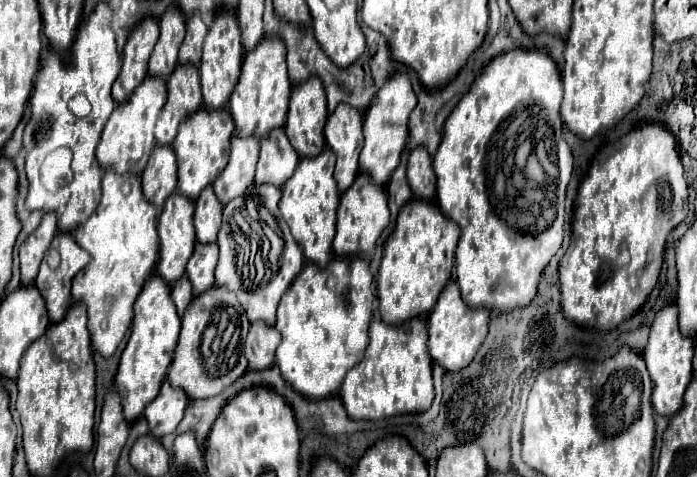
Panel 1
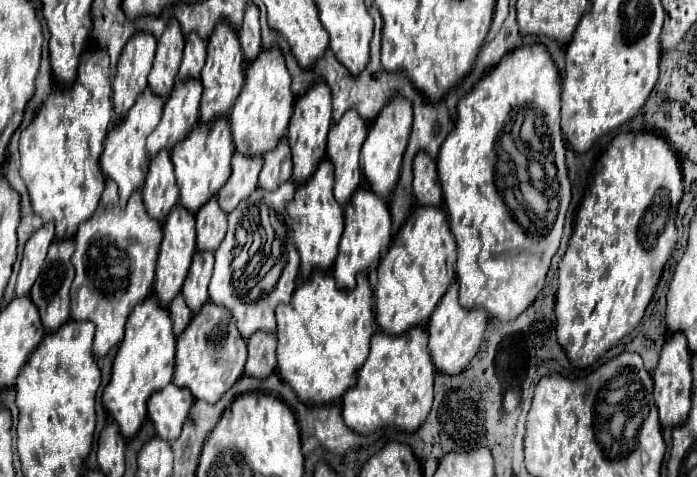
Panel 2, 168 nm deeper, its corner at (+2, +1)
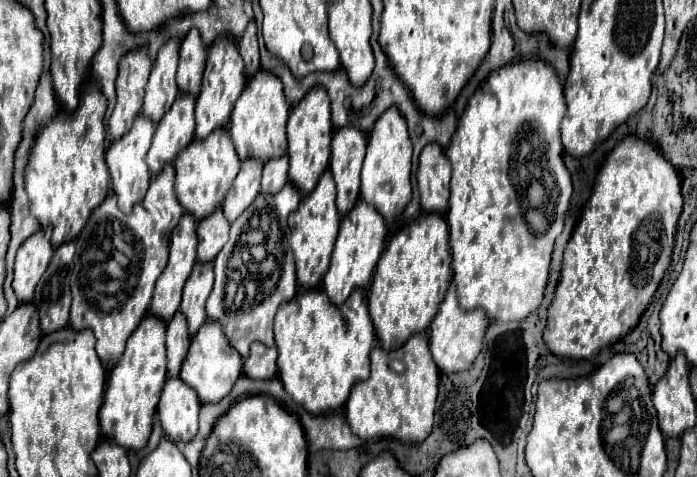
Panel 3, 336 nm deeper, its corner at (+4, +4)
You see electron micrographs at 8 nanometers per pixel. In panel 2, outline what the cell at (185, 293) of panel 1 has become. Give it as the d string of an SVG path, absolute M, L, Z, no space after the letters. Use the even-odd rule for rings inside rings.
M177 295L173 299L173 303L169 305L169 315L171 315L171 321L173 321L173 333L175 333L175 337L179 337L185 331L185 327L189 325L189 321L191 321L191 311L185 305L181 295Z

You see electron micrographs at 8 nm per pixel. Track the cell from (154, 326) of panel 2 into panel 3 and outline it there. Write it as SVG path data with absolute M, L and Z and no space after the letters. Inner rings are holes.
M149 314L133 330L121 360L109 374L105 400L99 412L103 436L113 438L119 446L125 446L127 450L141 450L149 440L157 398L161 394L161 386L165 384L165 380L167 380L165 322Z

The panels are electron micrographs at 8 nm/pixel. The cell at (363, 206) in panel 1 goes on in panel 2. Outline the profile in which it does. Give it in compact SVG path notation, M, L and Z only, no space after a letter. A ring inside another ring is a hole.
M359 189L345 205L345 231L339 243L339 255L333 265L333 277L339 289L353 287L355 275L367 271L373 261L381 259L389 243L391 243L391 215L387 201L371 193L369 189Z

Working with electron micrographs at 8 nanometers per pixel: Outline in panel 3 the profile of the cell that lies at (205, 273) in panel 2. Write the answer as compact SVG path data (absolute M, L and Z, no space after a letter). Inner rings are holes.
M197 262L183 288L181 312L189 322L189 334L195 334L199 326L207 320L205 300L213 286L213 262Z

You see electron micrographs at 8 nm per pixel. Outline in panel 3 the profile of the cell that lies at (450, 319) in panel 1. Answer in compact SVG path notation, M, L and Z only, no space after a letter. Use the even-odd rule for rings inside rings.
M451 284L445 300L439 306L439 312L435 314L435 318L429 326L429 348L431 348L431 354L433 354L437 368L447 374L467 370L481 350L481 342L483 342L487 324L489 324L489 320L487 320L485 310L481 310L481 308L471 310L471 312L461 310L461 306L457 302L455 284Z

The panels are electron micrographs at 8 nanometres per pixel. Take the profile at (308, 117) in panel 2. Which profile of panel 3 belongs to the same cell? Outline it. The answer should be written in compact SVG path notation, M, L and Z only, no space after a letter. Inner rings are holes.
M313 86L305 98L291 108L291 116L287 122L287 154L289 154L289 182L297 186L297 190L307 196L313 192L317 178L327 170L329 162L329 144L331 144L331 110L329 110L329 94L323 86Z

